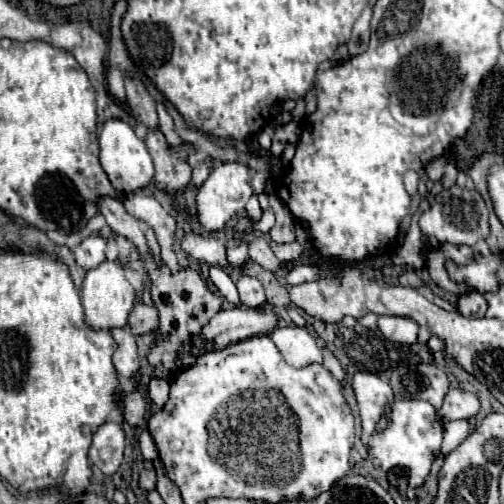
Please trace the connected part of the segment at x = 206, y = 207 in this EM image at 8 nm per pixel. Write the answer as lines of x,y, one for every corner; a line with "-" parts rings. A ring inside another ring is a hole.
221,164
213,170
213,174
209,174
209,178
201,184
201,188
197,190
195,196
195,208
197,208
197,220
201,224
203,230
207,232
217,232
221,228
225,228
225,224
239,212
245,208
247,200
253,194
253,188
249,186
249,168
243,164

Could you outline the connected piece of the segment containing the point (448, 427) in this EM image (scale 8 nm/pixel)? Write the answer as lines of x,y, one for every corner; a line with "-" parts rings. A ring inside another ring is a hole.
455,420
455,422
447,422
443,426
443,442
441,445
441,452
446,455
457,446
461,444
467,436
469,436
469,430
467,430
467,420

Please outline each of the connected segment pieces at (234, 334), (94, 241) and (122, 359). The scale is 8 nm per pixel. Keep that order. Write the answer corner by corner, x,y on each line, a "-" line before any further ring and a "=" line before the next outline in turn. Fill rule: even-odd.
229,308
221,310
217,316
211,318
209,324
205,324
205,330
193,338
197,346
203,346
205,340
209,340
217,348
225,348
231,342
239,342
257,334
271,332
277,326
277,314
265,312
265,310
253,310
253,308
=
91,234
87,236
75,250
75,262
83,268
83,270
91,270
93,266
99,266
105,260
105,246
107,242
99,236
99,234
=
115,328
115,330
109,330
109,332
117,342
117,352
113,356
113,364
115,364
115,368
121,376
131,378
139,370
135,336
129,334
129,330
125,330
125,328

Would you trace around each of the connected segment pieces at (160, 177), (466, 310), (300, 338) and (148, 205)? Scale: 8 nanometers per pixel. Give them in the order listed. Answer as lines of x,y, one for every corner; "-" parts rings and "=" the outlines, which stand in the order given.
159,128
147,132
145,144
155,164
155,188
167,194
185,192
191,180
191,166
187,158
189,152
193,152
193,146
185,144
181,150
173,150
=
471,292
471,294
457,298
455,308
459,314
463,314
467,318
483,318
485,310
487,310
487,302
479,292
=
297,326
275,328
271,332
271,340
289,366
301,368
311,364
311,362
305,362
305,330
=
133,192
125,196
125,210
129,214
133,214
133,218
145,222
147,226
151,226
155,230
155,236
161,244
161,258
165,262
165,266
169,270
173,270
173,274
177,274
179,270
179,262
175,256
175,218
169,216
163,206
153,198
153,196
145,196
141,192

